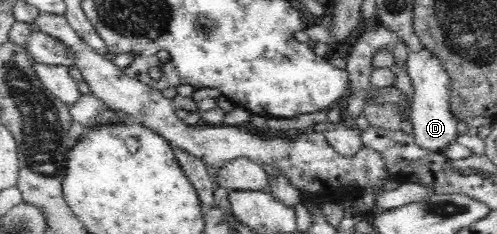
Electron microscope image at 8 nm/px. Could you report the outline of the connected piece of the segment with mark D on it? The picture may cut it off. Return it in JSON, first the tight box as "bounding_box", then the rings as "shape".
{"bounding_box":[407,48,459,152],"shape":[[[422,48],[418,52],[409,52],[407,58],[407,72],[413,83],[414,95],[411,105],[411,122],[413,123],[413,136],[418,146],[438,152],[447,151],[455,143],[458,137],[456,124],[459,119],[450,111],[449,98],[449,77],[443,71],[442,63],[435,55]]]}

